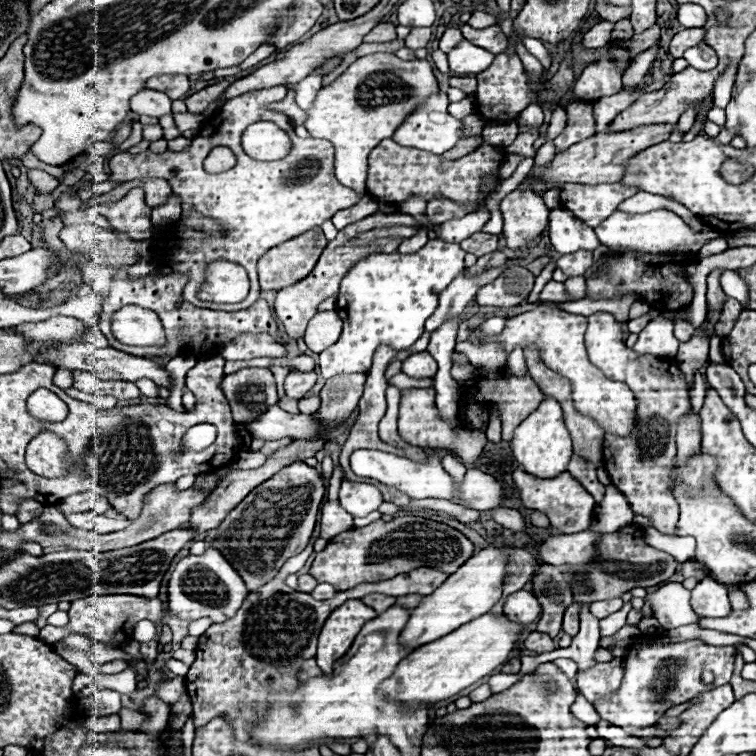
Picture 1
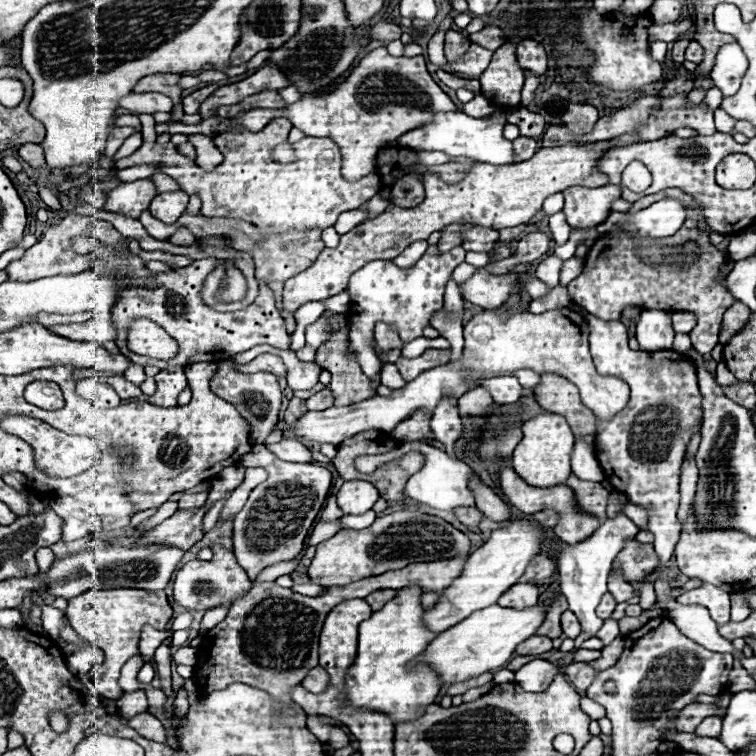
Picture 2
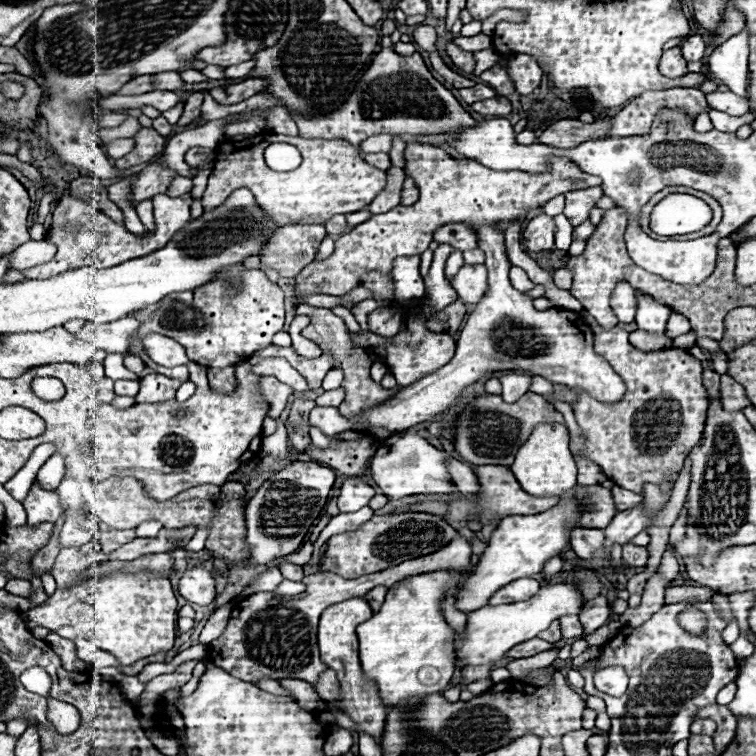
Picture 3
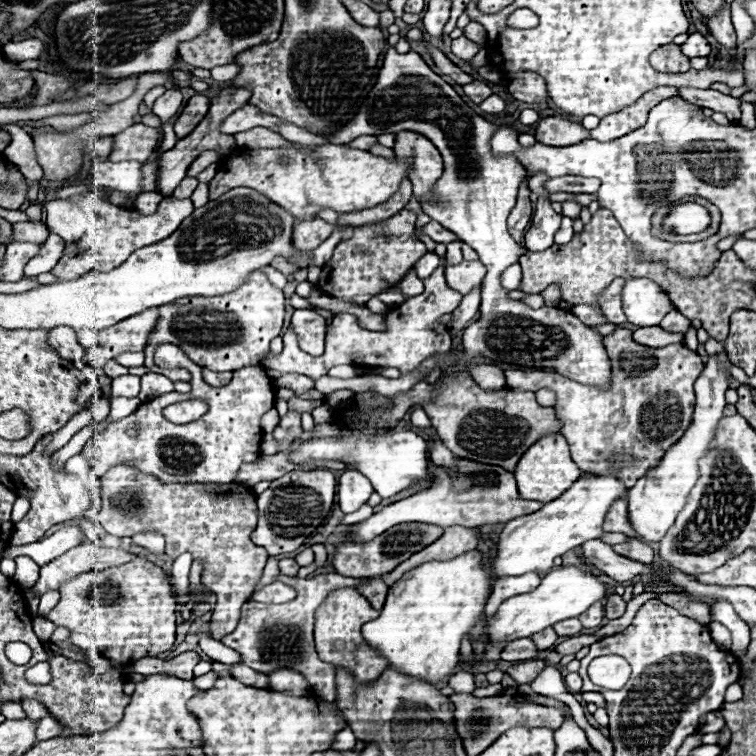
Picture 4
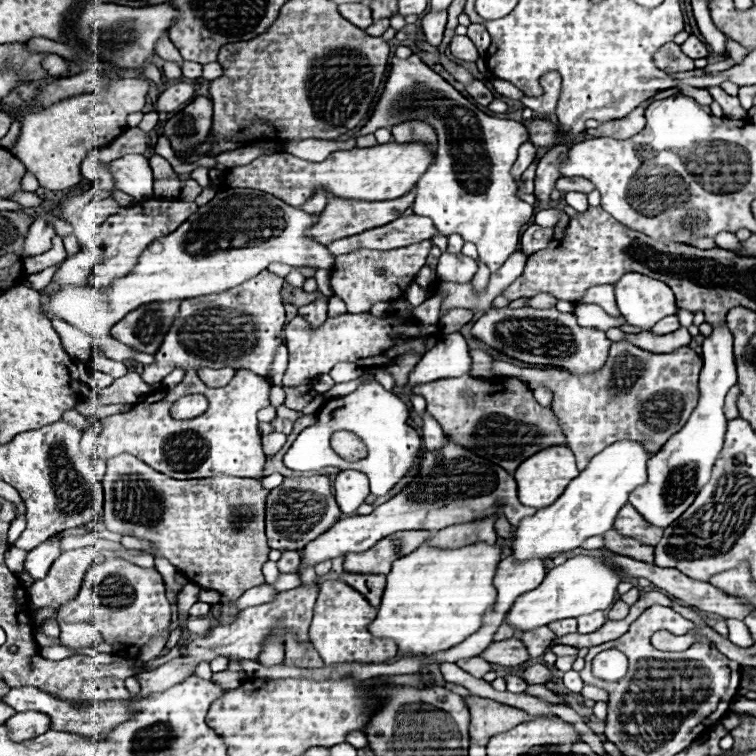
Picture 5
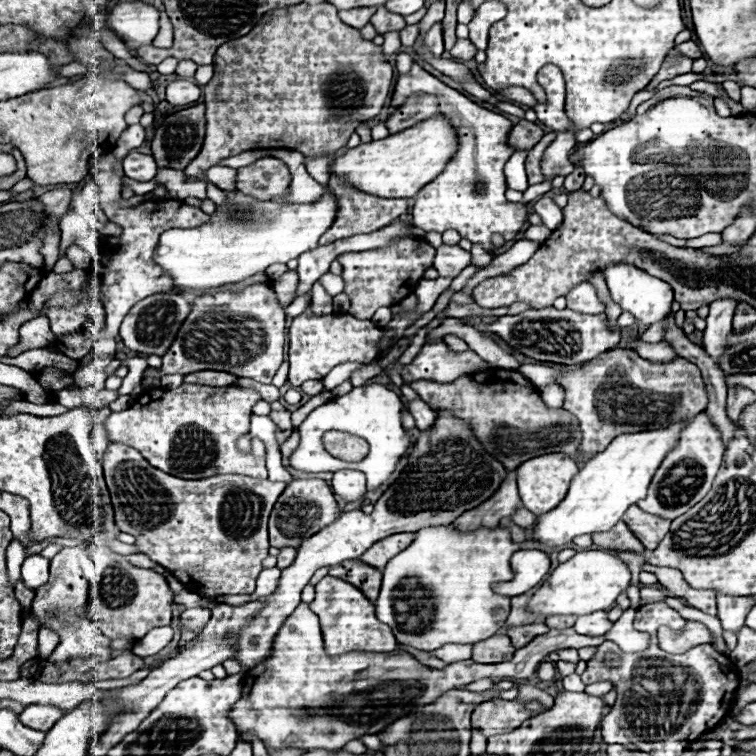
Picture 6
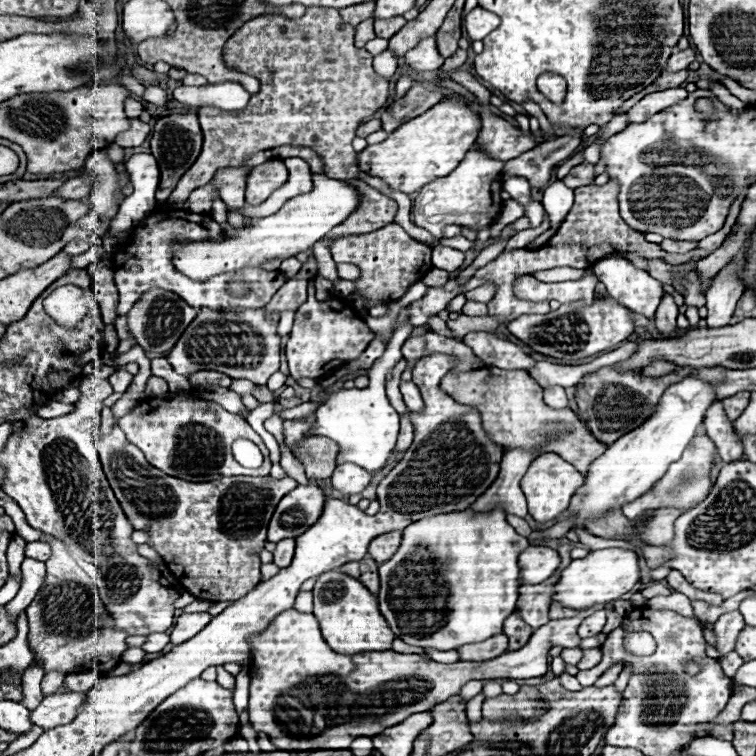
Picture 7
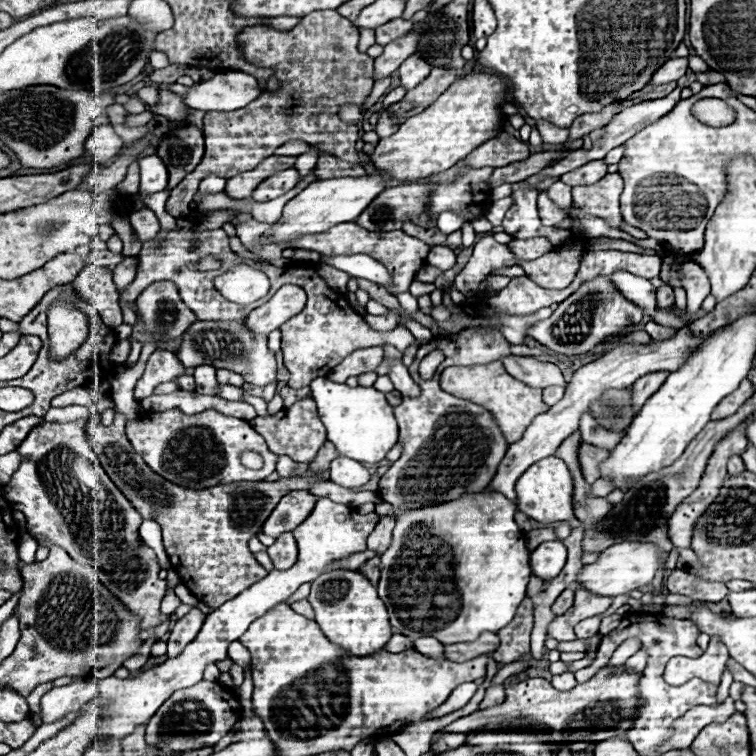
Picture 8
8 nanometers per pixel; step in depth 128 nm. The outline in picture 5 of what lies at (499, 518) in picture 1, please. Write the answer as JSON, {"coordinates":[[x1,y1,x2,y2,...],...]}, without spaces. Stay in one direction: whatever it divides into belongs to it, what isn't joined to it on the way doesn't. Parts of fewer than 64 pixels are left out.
{"coordinates":[[424,412,422,414,422,440,424,440,424,446,430,450,430,452,434,452,436,448,440,448,442,444,444,444,444,432,442,432,442,428,440,428,440,424,432,418,432,416,428,416,428,412]]}

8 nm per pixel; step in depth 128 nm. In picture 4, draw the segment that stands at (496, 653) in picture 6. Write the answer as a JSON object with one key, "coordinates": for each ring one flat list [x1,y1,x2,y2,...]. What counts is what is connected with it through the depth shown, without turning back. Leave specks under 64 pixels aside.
{"coordinates":[[528,638,528,640,512,640,512,644,506,644,500,658,506,662,522,662,522,660,536,658,536,654,538,654,538,650,536,650,534,642]]}

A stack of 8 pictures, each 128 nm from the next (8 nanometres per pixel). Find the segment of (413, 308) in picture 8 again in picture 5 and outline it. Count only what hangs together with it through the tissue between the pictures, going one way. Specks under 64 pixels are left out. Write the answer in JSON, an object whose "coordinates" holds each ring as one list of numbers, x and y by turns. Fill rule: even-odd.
{"coordinates":[[364,372,363,376,368,376,369,379,352,394,338,398,340,400,338,408,334,408,334,398,320,408,320,412,316,414,316,422,306,430,302,430,294,440,294,444,290,446,290,450,286,452,284,464,286,468,296,472,316,472,326,466,336,466,340,470,356,468,370,478,370,492,374,496,382,496,412,468,414,460,422,450,422,438,412,426,406,424,406,418,408,418,406,404,396,394,381,386,374,375],[336,430,350,430,358,434,368,448,368,456,354,464,342,460,330,448,330,436]]}

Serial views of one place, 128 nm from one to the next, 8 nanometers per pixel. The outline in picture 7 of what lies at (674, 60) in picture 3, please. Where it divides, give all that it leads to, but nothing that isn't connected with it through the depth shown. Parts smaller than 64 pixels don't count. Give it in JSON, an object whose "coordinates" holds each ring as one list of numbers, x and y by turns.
{"coordinates":[[680,70,680,72,672,72,672,74,660,74,660,78,656,78,654,84,650,84,648,88,632,96,628,102,624,102,624,104,614,112,614,116,620,116,620,114,628,112,639,100,648,94,652,94,652,92,662,92,662,90,680,86,680,84,686,80,686,76,688,76,688,70]]}

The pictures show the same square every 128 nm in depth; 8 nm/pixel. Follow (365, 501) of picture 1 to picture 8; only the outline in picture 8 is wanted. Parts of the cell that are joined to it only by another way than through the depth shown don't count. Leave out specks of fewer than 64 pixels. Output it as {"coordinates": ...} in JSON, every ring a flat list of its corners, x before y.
{"coordinates":[[338,456,330,464,330,480,344,488,360,488,370,480,370,472,358,460,348,456]]}

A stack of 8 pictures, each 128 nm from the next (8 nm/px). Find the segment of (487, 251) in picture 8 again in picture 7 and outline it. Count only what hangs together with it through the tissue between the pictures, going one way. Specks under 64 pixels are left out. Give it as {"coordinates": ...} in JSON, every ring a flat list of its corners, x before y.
{"coordinates":[[608,180,604,186,596,186,596,184,590,184,590,186,584,186,584,188,576,188,574,194,576,194,576,200,574,200,574,206,572,210,568,212,566,220,562,222,562,226,558,228,558,232,540,248,540,250,526,250,526,248,518,248,518,250,512,250,512,252,502,252,496,256,496,260,488,262,486,266,478,268,474,272,474,276,462,286,458,284,458,280,448,280,448,284,444,288,430,288,428,294,418,300,418,302,412,302,408,308,404,308,400,312,400,322,402,320,412,320,414,326,422,326,428,322,428,318,432,314,438,314,440,310,446,308,446,304,458,296,458,294,464,294,468,290,474,290,486,282,496,282,496,296,488,302,488,310,490,310,490,316,500,316,500,326,506,328,512,320,520,318,522,314,548,314,550,312,550,306,546,302,522,302,522,300,516,300,514,298,514,292,512,292,512,286,514,286,514,280,518,276,524,276,524,274,532,274,532,272,538,272,538,270,552,270,552,268,562,268,562,266,570,266,570,268,590,268,588,264,594,264,596,260,600,258,606,258,606,256,612,256,612,254,618,254,618,252,634,252,638,256,644,256,650,260,650,276,664,282,664,284,670,284,670,264,664,264,660,260,662,254,666,254,658,244,652,244,644,238,642,232,638,230,632,230,622,218,620,218,620,212,618,212,618,182,616,180]]}

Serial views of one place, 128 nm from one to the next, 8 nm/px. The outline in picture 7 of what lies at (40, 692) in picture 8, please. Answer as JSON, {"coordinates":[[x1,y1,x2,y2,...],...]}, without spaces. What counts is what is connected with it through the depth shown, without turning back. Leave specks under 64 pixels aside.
{"coordinates":[[50,672,42,678,42,696,50,696,56,692,56,688,60,688,64,684,64,676,58,672]]}

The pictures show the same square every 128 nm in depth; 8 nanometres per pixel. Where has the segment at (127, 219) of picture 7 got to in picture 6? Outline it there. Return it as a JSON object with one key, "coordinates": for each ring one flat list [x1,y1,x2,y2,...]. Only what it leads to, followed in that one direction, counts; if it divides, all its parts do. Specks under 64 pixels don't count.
{"coordinates":[[130,152,124,158,124,174,138,182,150,182,156,176,156,162,148,154]]}

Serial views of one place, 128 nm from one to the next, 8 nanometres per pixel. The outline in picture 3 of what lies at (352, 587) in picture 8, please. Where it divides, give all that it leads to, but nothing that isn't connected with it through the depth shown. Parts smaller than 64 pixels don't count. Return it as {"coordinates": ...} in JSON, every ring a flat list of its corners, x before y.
{"coordinates":[[354,596,350,600,342,600,338,604,328,606,322,616,320,616,320,624,318,624,318,646,320,646,320,658,322,662,336,670,338,678,340,678,340,688,342,688,342,698,340,702,332,702,334,708,338,708,340,712,348,714,362,732,370,734,374,740,380,740,382,730,384,730,384,722,386,722,386,706,382,704,378,692,376,692,376,682,368,680,360,668,360,660,358,660,358,638,356,638,356,626,370,620,374,616,370,604,360,598]]}

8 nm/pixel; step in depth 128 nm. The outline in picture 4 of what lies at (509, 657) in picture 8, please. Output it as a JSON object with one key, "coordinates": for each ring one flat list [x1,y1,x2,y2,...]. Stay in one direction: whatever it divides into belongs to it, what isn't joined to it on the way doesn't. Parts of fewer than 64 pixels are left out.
{"coordinates":[[546,628,544,632,538,632,536,636,530,636,530,640,536,644,538,650,548,650,548,648,552,648,556,644,558,634,552,628]]}

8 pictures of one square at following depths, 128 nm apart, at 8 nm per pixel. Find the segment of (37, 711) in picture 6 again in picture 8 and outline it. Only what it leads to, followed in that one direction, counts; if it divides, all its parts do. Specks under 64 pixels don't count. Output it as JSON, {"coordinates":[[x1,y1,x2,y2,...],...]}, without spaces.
{"coordinates":[[98,678,74,680,68,686,52,688,42,696,42,722,56,722,68,712,76,712,82,704,98,696]]}

